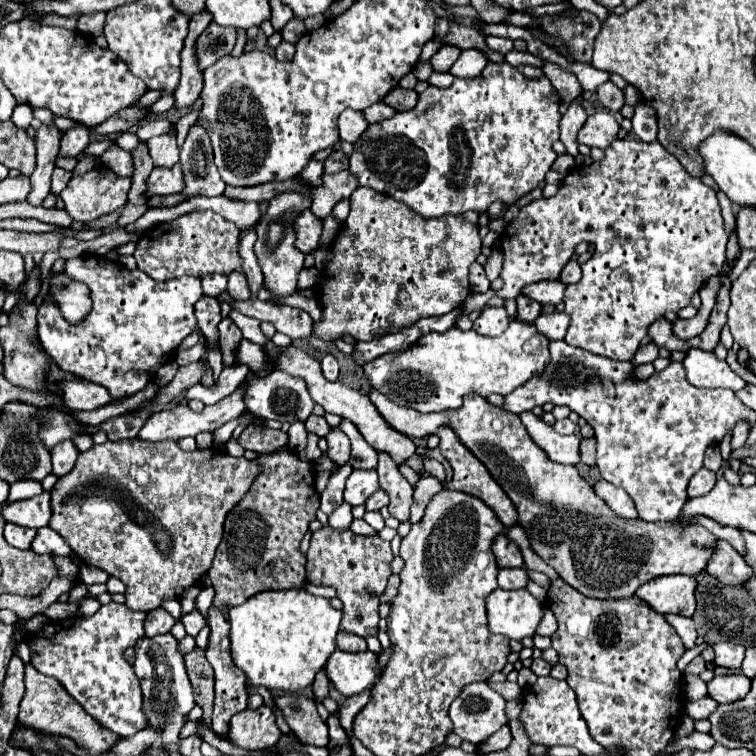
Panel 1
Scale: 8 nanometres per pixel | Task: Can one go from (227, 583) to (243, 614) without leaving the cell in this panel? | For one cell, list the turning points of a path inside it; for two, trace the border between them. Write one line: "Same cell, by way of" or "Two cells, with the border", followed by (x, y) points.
Two cells, with the border (248, 683), (246, 674), (239, 667), (236, 667), (231, 656), (229, 610), (232, 607), (243, 605), (252, 595), (262, 591), (304, 589)

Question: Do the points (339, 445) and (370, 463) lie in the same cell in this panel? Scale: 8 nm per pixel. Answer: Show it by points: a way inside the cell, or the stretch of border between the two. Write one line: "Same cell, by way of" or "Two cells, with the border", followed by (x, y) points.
Two cells, with the border (339, 427), (348, 436), (348, 439), (350, 440), (351, 455), (349, 464)

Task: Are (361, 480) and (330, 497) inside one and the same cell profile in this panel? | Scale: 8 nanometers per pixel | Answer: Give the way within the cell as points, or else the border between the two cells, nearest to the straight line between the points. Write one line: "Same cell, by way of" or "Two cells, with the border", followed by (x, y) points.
Two cells, with the border (343, 502), (345, 484), (348, 480), (348, 477), (352, 474), (353, 470)

